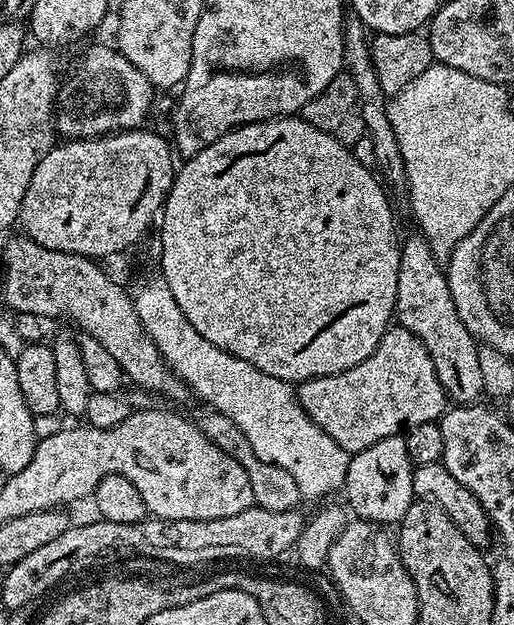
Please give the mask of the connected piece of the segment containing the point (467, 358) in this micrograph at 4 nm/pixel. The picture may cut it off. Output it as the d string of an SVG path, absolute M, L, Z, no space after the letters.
M414 235L400 242L401 262L395 295L395 321L398 326L411 331L427 347L431 363L435 363L435 375L443 387L446 398L453 403L473 403L484 394L479 342L463 327L459 311L455 311L455 299L451 299L451 287L442 262L431 251L429 240Z

